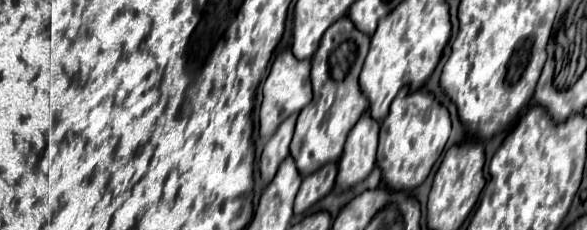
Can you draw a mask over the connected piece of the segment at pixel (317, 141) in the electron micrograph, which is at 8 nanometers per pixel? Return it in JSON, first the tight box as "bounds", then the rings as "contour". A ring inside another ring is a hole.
{"bounds":[291,17,369,177],"contour":[[[341,17],[339,21],[335,21],[335,25],[331,25],[331,29],[327,29],[315,57],[311,57],[313,101],[299,113],[295,135],[291,141],[291,157],[295,159],[297,169],[303,177],[311,175],[325,163],[339,161],[349,129],[369,107],[369,101],[359,87],[359,73],[367,51],[369,35],[355,29],[349,17]]]}

